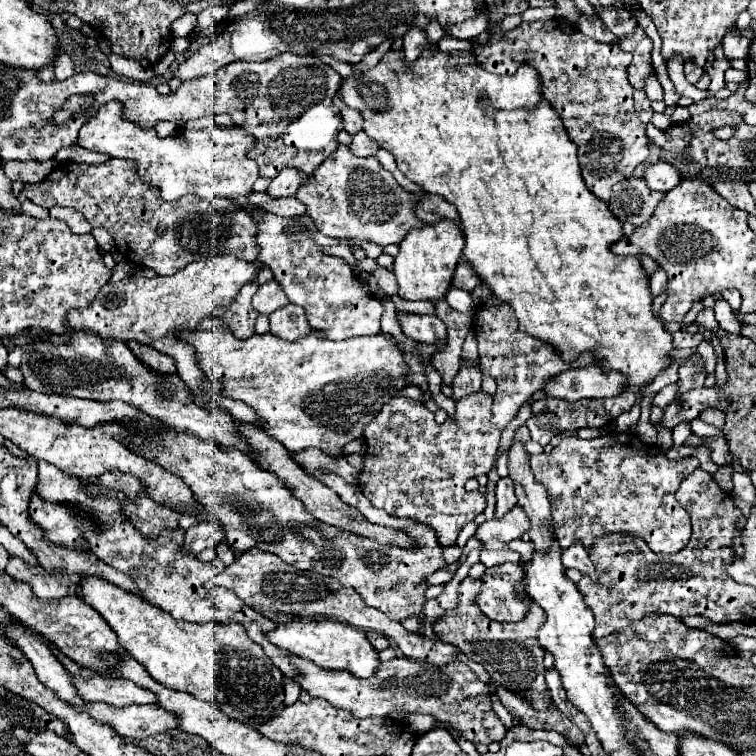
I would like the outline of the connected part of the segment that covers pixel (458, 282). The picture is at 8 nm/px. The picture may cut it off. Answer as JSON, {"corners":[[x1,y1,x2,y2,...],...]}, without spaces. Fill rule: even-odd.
{"corners":[[462,260,462,262,458,264,458,268,456,268,456,274,454,274,452,286,454,286,454,288,462,288,462,290,472,292,478,284,480,284,478,274,474,274,474,270,470,270,470,266,466,266,466,262]]}

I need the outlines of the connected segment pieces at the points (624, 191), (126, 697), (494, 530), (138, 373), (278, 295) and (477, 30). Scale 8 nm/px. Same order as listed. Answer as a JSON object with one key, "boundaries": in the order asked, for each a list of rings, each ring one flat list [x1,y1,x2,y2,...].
{"boundaries":[[[634,174,612,188,612,200,608,208,612,210,612,214,616,214,620,222,640,226,646,222,646,218,650,218,662,196,662,192,650,190,640,174]],[[94,674,94,678,72,678,72,684,78,696,88,702,130,706,130,704,154,704,158,700,152,690,146,690,126,678,110,678]],[[516,505,508,511,502,518,492,518,484,524,478,526,476,536,482,540,482,544,488,550,500,550,506,548,510,540,520,538,530,529,530,521,524,510]],[[74,334,66,346,54,346,50,340,38,340,24,346,12,346,8,362,22,370,24,386,30,390,100,402,122,400,154,418,162,418,178,430,188,430,198,438,212,438,222,446,236,446,250,456,246,440,234,432,230,414,212,414,210,410,190,402,186,394,188,388,178,376,162,376,148,370,142,362,138,362,124,342,104,342,96,334]],[[276,280,262,284,258,288,258,292,254,294,254,298,252,298,254,310,260,312,260,314,266,314,266,316,272,314,274,310,286,306,286,304,288,304,288,298,286,298,282,286]],[[478,14,476,18,470,18,462,24,452,24,446,28,446,34,452,36,452,38,458,38,458,40,472,40,476,38,478,34,482,34,484,30,488,28,488,18,486,14]]]}

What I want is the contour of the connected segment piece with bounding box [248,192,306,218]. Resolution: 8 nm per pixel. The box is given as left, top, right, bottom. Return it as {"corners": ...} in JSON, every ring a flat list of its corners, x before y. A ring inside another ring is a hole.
{"corners":[[253,192,248,199,253,204,260,204,266,212,280,214,284,218,304,216,306,214,306,206,302,206,302,202,296,200,296,198,280,198,280,200,274,200,274,198,268,198,266,193]]}

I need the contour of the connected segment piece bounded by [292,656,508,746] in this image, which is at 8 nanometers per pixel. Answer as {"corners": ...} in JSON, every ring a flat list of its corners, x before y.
{"corners":[[294,656,292,664,298,668,300,676,296,684,302,686,310,696,326,698,332,706,352,712,356,718,368,716,388,716,390,712,418,712,432,714,440,724,458,732,472,744,492,744,502,742,506,736,506,726,500,722,490,704,488,686,478,680,478,676,460,662,450,662,446,666,434,666,430,662,418,662,408,658,394,658,378,666,374,678,354,678,346,670,322,670,314,662]]}

